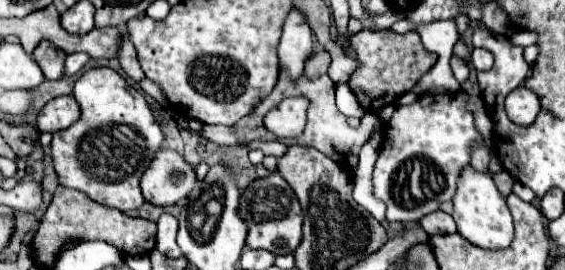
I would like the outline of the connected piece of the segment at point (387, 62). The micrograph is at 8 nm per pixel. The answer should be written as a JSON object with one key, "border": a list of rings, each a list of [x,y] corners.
{"border":[[[362,29],[354,35],[348,35],[348,49],[356,53],[358,61],[358,69],[350,75],[348,85],[356,95],[358,103],[370,113],[380,111],[384,105],[392,105],[400,95],[408,93],[418,83],[418,79],[432,69],[432,65],[438,59],[434,53],[428,53],[422,47],[420,35],[414,31],[400,35],[392,29]]]}

